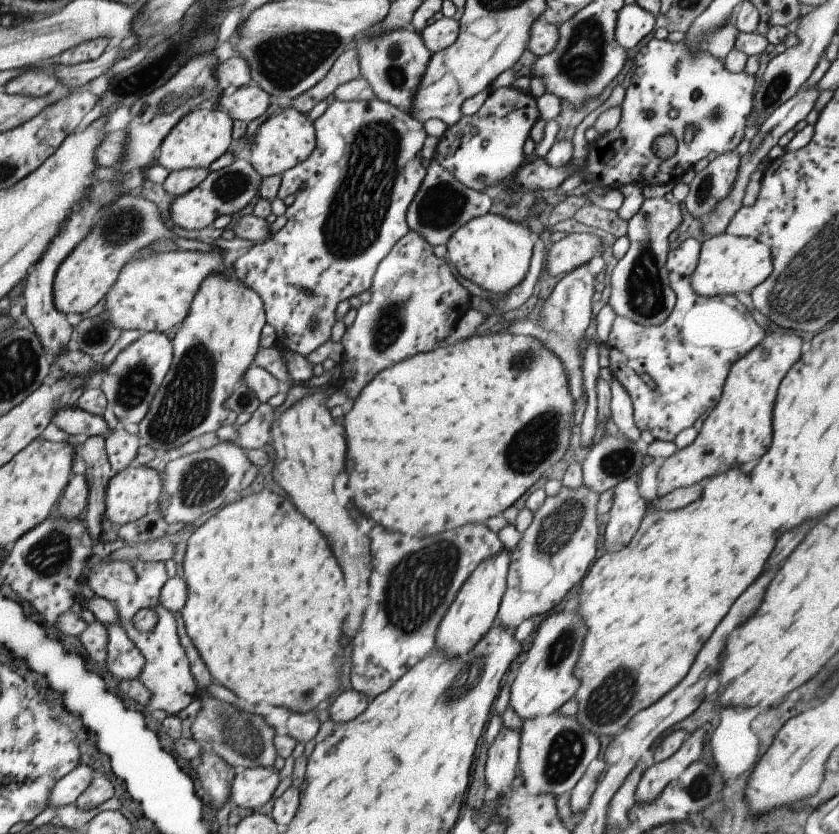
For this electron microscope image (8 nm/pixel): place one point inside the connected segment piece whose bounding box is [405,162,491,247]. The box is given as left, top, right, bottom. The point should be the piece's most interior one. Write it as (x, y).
(441, 204)

